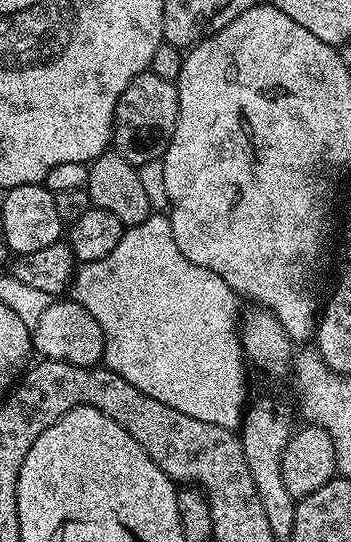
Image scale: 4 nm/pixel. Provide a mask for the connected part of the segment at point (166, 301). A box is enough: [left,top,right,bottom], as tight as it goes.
[71,213,247,431]

